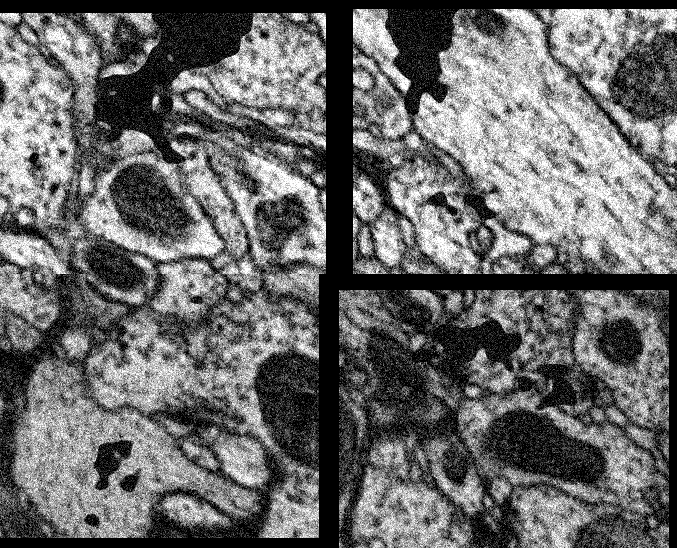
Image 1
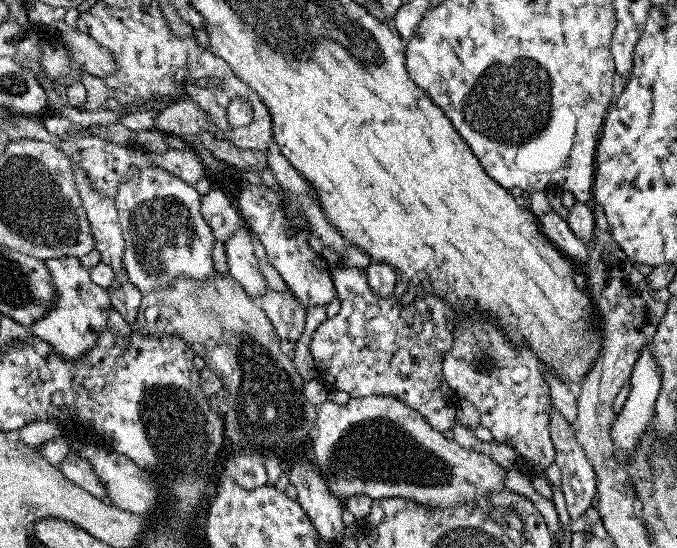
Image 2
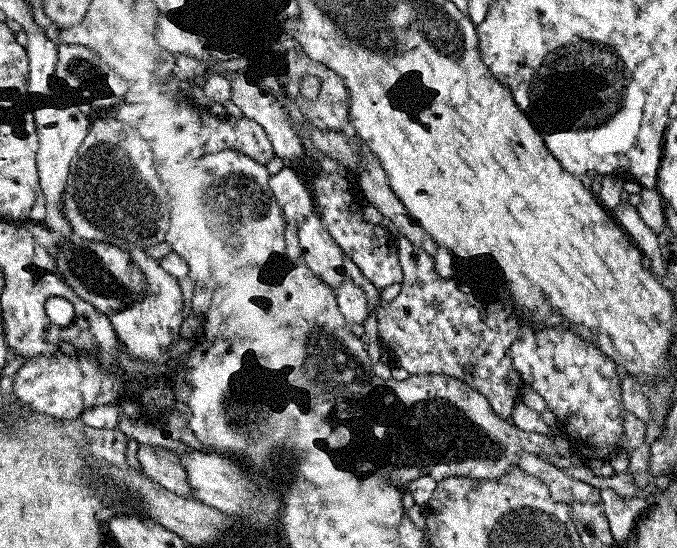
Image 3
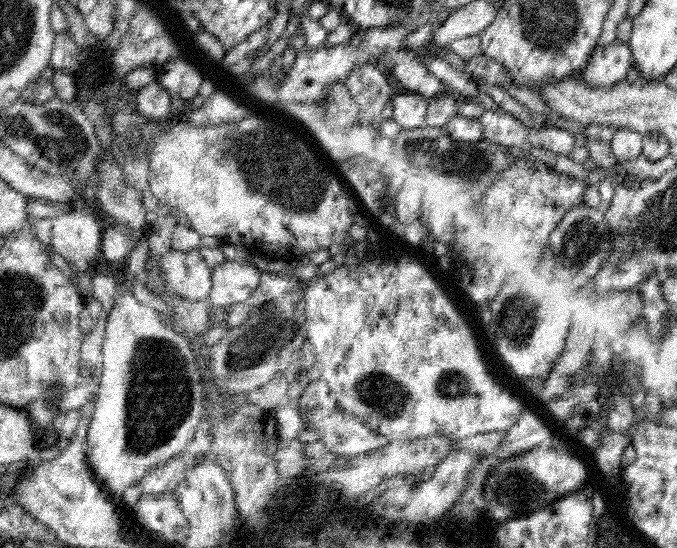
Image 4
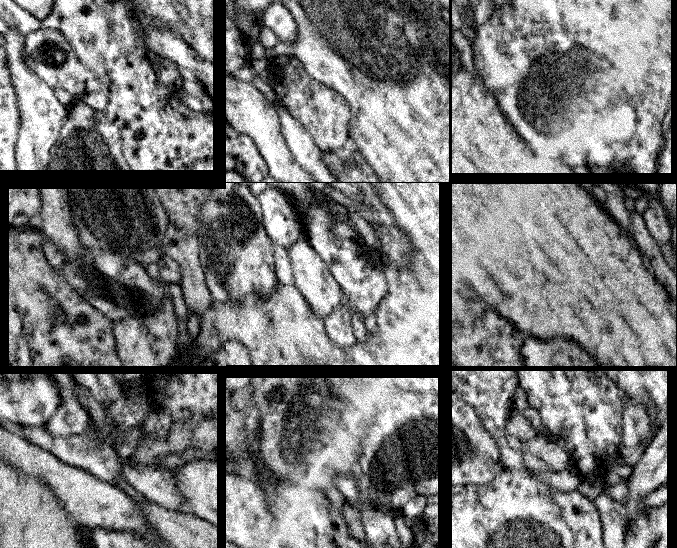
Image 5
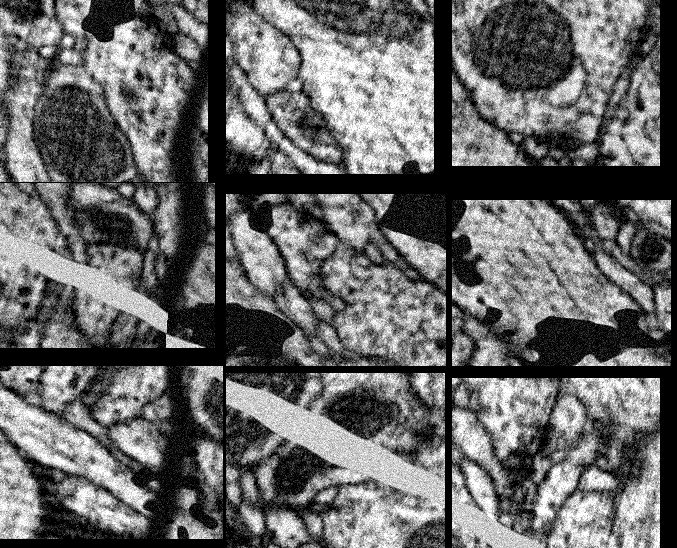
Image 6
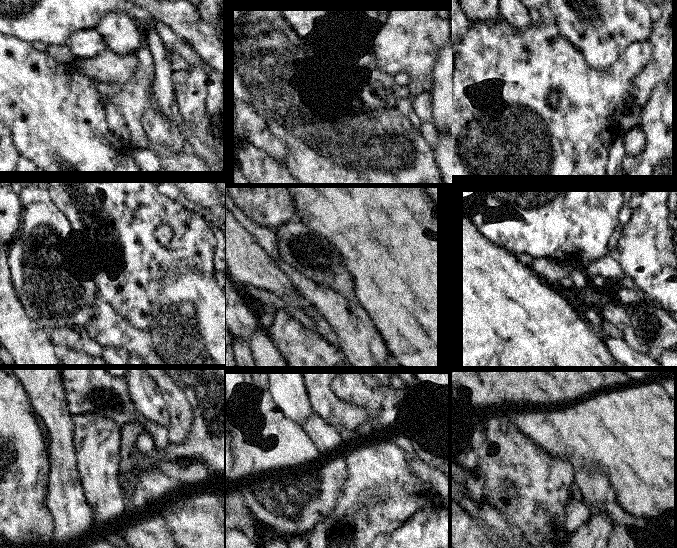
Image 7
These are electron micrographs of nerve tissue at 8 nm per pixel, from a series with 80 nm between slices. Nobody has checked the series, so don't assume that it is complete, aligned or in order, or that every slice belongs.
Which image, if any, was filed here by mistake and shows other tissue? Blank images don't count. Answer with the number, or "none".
4

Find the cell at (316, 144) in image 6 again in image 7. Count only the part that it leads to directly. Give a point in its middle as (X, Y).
(314, 258)

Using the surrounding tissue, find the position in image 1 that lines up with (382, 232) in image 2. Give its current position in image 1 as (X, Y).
(530, 217)

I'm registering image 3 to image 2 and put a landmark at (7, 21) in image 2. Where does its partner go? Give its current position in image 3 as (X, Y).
(93, 6)

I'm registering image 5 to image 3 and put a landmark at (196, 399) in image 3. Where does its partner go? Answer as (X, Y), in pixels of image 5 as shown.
(178, 405)

